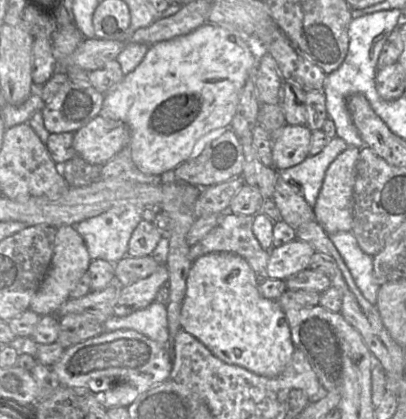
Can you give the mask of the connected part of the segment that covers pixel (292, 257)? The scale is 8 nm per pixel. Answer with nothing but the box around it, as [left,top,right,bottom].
[267,240,315,280]

